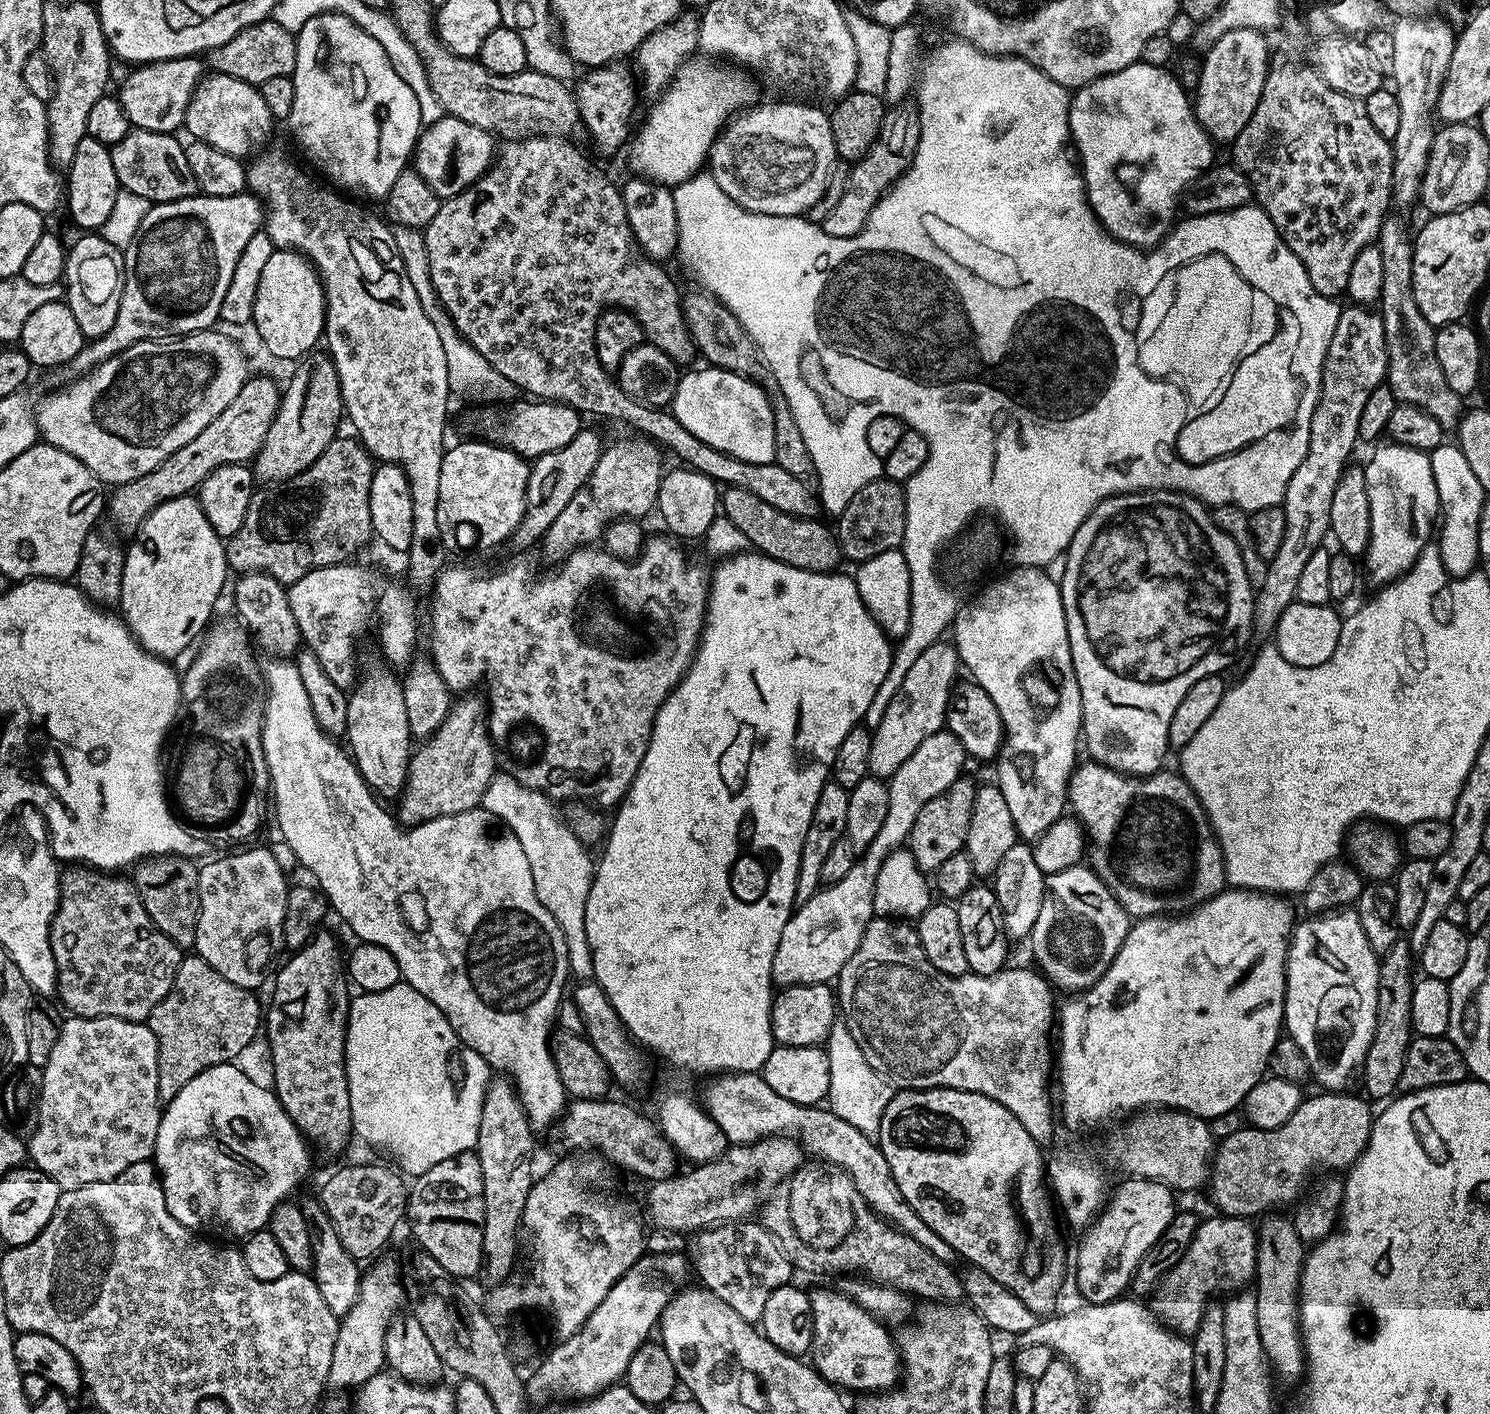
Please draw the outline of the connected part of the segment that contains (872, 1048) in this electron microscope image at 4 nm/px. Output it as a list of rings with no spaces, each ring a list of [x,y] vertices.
[[[874,918],[866,926],[866,934],[862,934],[862,942],[858,942],[858,950],[854,950],[854,958],[846,962],[846,966],[838,977],[838,1012],[842,1017],[842,1023],[854,1034],[854,1042],[866,1054],[866,1062],[874,1066],[878,1074],[882,1074],[889,1085],[897,1089],[906,1088],[953,1088],[954,1090],[966,1090],[974,1094],[982,1094],[986,1098],[994,1098],[994,1102],[1002,1102],[1022,1126],[1038,1142],[1045,1142],[1052,1136],[1052,1112],[1054,1116],[1054,1096],[1048,1093],[1048,1075],[1054,1072],[1054,1044],[1048,1041],[1048,1035],[1053,1035],[1054,1021],[1058,1016],[1058,1008],[1052,1005],[1053,985],[1039,971],[1031,972],[1028,968],[1005,967],[1004,971],[997,972],[994,976],[947,976],[934,966],[926,958],[926,950],[922,950],[922,942],[918,938],[915,927],[911,923],[901,922],[899,919]]]

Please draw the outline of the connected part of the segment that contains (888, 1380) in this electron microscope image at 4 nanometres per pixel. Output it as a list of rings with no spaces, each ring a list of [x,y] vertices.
[[[820,1288],[811,1293],[812,1367],[829,1384],[841,1389],[853,1388],[856,1394],[887,1392],[897,1387],[902,1380],[902,1365],[893,1333],[888,1333],[889,1329],[858,1302],[832,1288]]]

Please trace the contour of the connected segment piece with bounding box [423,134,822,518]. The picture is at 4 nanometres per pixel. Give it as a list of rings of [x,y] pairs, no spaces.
[[[559,134],[525,136],[523,140],[507,141],[499,149],[492,167],[484,175],[479,176],[466,190],[462,190],[456,196],[447,197],[441,203],[438,214],[434,214],[434,218],[428,223],[428,227],[423,229],[426,254],[430,258],[430,278],[436,291],[439,307],[445,308],[448,311],[454,326],[462,334],[462,338],[466,338],[466,342],[470,342],[470,346],[474,346],[474,350],[478,350],[478,354],[482,354],[482,358],[486,358],[486,362],[490,362],[490,366],[494,366],[494,370],[498,370],[498,374],[502,374],[502,378],[514,382],[517,389],[524,391],[525,388],[528,391],[525,393],[529,397],[569,404],[572,408],[578,409],[585,417],[601,416],[604,420],[621,420],[622,423],[629,424],[632,428],[637,428],[640,431],[637,433],[641,437],[655,442],[661,449],[667,450],[669,448],[680,459],[677,461],[681,465],[706,474],[711,480],[716,481],[717,485],[746,490],[749,494],[755,494],[757,498],[762,498],[762,502],[767,502],[770,506],[774,506],[776,510],[782,510],[791,516],[819,517],[822,512],[820,501],[813,485],[809,481],[802,478],[794,478],[794,474],[789,474],[786,470],[782,470],[782,466],[778,466],[774,462],[771,464],[742,462],[742,458],[734,458],[722,450],[714,450],[714,446],[706,446],[706,442],[694,438],[694,434],[690,434],[690,430],[686,430],[686,426],[682,426],[682,422],[678,422],[676,415],[668,408],[651,408],[634,398],[630,398],[630,394],[626,394],[626,390],[620,388],[619,383],[614,379],[613,373],[609,369],[604,368],[602,362],[598,362],[598,350],[594,346],[596,320],[605,308],[613,306],[624,308],[627,312],[637,316],[644,331],[645,341],[658,346],[658,350],[665,352],[671,360],[676,361],[677,365],[688,366],[684,364],[690,363],[694,358],[697,359],[698,353],[695,344],[692,343],[690,330],[684,321],[682,288],[679,288],[672,281],[672,276],[664,269],[665,265],[663,263],[649,260],[640,251],[636,240],[632,237],[630,222],[626,218],[623,191],[617,185],[615,188],[606,177],[596,177],[595,170],[588,168],[587,162],[576,153],[576,148],[572,143],[571,139]]]

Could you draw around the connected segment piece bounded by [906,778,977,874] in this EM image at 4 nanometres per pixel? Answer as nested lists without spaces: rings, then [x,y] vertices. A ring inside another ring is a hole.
[[[967,778],[955,780],[938,798],[932,798],[922,806],[918,818],[914,822],[914,830],[910,830],[906,841],[909,852],[914,854],[914,862],[918,862],[921,872],[935,874],[950,854],[958,854],[968,842],[970,814],[974,810],[977,785],[971,784]]]

